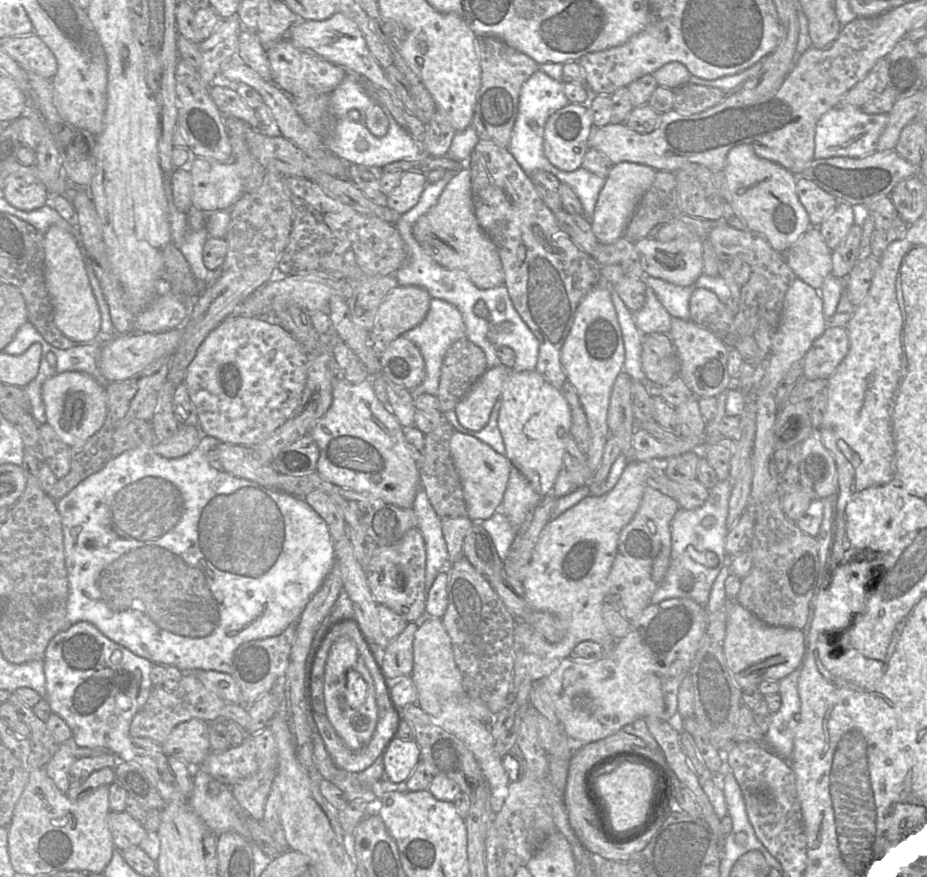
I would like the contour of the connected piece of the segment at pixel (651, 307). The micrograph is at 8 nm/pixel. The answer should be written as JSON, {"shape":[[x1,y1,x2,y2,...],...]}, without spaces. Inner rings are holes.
{"shape":[[651,288,646,289,645,302,642,308,635,314,635,324,644,334,666,333,672,325,672,316,658,300]]}

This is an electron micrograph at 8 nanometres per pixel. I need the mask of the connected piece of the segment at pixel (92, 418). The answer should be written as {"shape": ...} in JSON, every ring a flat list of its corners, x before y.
{"shape":[[69,371,58,373,44,381,41,387,44,405,44,423,49,424,60,440,70,447,76,447,103,426,107,411,107,397,104,387,89,375]]}

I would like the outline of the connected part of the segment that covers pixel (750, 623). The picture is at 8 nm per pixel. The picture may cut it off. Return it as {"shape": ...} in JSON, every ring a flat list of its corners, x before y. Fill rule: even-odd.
{"shape":[[730,601,723,643,726,664,742,689,766,680,780,681,798,669,806,653,806,634,800,629,769,626,735,601]]}

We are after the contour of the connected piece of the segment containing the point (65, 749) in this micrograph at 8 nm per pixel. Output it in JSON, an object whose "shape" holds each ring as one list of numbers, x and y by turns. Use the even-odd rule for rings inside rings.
{"shape":[[70,739,59,744,57,751,44,767,48,777,62,793,66,793,71,785,68,779,69,770,76,759,77,745]]}

